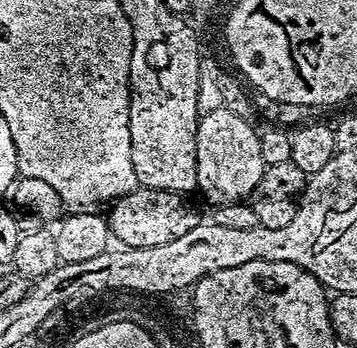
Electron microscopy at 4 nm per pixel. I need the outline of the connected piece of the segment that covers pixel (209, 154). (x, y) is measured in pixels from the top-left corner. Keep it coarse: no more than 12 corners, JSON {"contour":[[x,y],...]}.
{"contour":[[227,106],[199,116],[196,185],[223,209],[265,166],[260,136]]}

